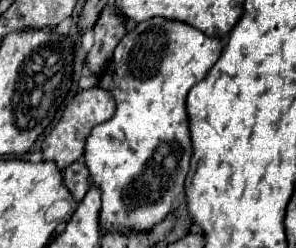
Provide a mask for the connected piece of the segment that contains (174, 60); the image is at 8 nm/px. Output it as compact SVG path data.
M147 19L135 25L115 47L113 59L105 67L99 79L99 87L107 89L115 103L115 115L97 125L85 143L83 163L89 169L89 179L101 189L101 231L119 227L121 231L151 231L155 223L163 221L171 213L175 199L183 193L183 183L189 173L191 139L185 111L185 99L189 89L199 83L221 55L221 41L211 39L199 29L167 19Z

